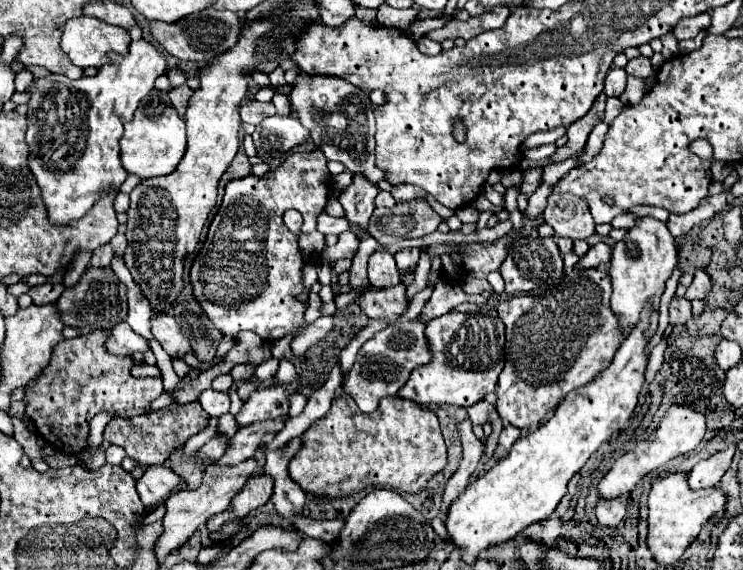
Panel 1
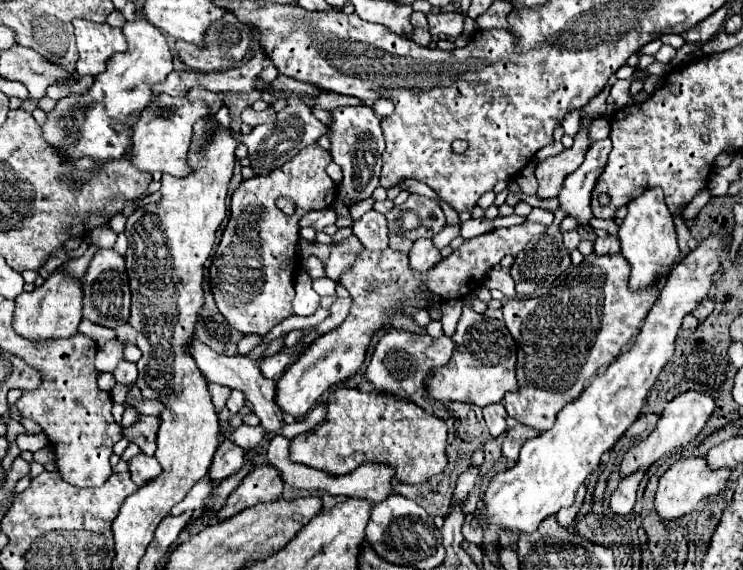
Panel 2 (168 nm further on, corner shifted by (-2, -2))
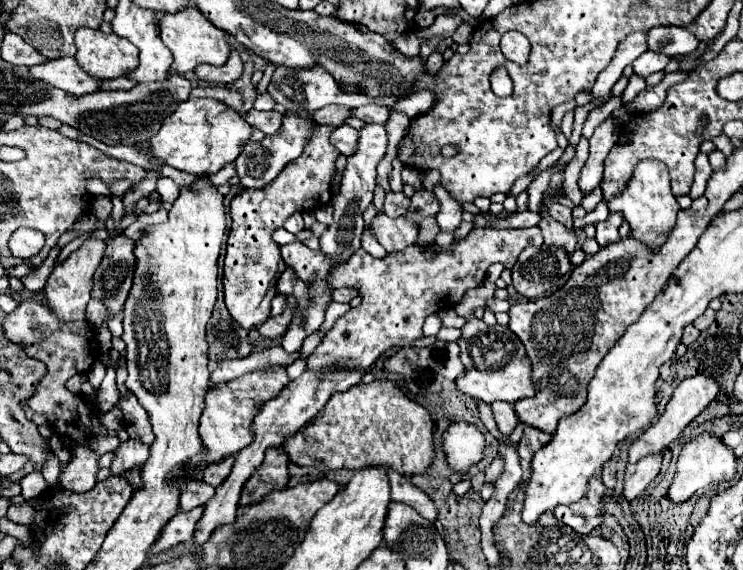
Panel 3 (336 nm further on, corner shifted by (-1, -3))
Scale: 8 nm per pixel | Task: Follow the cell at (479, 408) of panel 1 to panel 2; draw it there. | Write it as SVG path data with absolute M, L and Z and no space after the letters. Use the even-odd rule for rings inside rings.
M494 403L494 405L488 405L484 407L484 419L486 419L486 425L492 433L492 437L500 437L502 433L506 433L506 409L502 403Z

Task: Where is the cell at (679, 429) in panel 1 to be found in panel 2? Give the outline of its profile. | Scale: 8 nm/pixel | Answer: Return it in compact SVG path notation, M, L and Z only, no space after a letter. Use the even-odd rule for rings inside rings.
M686 391L678 397L674 397L666 409L662 411L662 417L658 421L658 425L652 429L652 433L640 441L638 445L630 447L622 459L622 467L620 467L620 477L626 477L638 469L648 469L652 463L656 463L660 457L664 455L672 455L678 447L684 447L686 443L694 441L696 435L700 433L700 429L706 425L706 421L710 419L714 411L714 399L706 393L700 393L700 391Z

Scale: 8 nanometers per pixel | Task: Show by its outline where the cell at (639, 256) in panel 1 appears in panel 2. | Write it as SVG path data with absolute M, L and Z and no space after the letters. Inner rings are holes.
M660 187L656 189L646 189L640 193L636 199L628 203L628 215L624 217L618 239L622 245L622 255L628 259L632 265L630 273L630 289L640 291L650 287L656 279L668 275L678 261L680 249L678 249L678 239L676 239L676 229L674 229L674 215L670 213L664 193Z

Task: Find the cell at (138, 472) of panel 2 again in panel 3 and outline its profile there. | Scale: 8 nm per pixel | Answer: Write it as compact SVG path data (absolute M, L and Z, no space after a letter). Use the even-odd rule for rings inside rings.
M127 440L127 442L121 442L119 450L115 452L111 472L115 476L123 476L135 468L141 468L147 460L149 460L149 446L137 440Z

